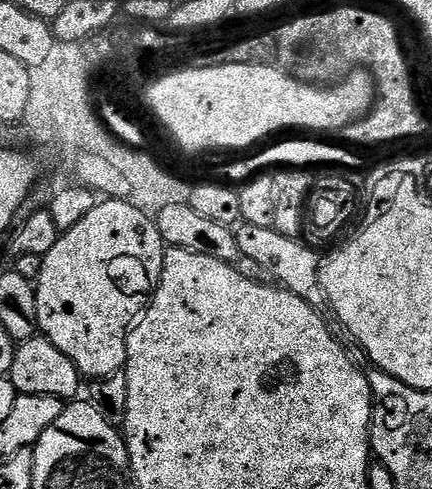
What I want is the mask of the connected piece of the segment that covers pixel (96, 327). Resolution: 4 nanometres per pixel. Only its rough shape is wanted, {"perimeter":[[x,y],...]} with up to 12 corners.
{"perimeter":[[109,197],[35,278],[40,334],[86,380],[124,368],[157,290],[156,222]]}

